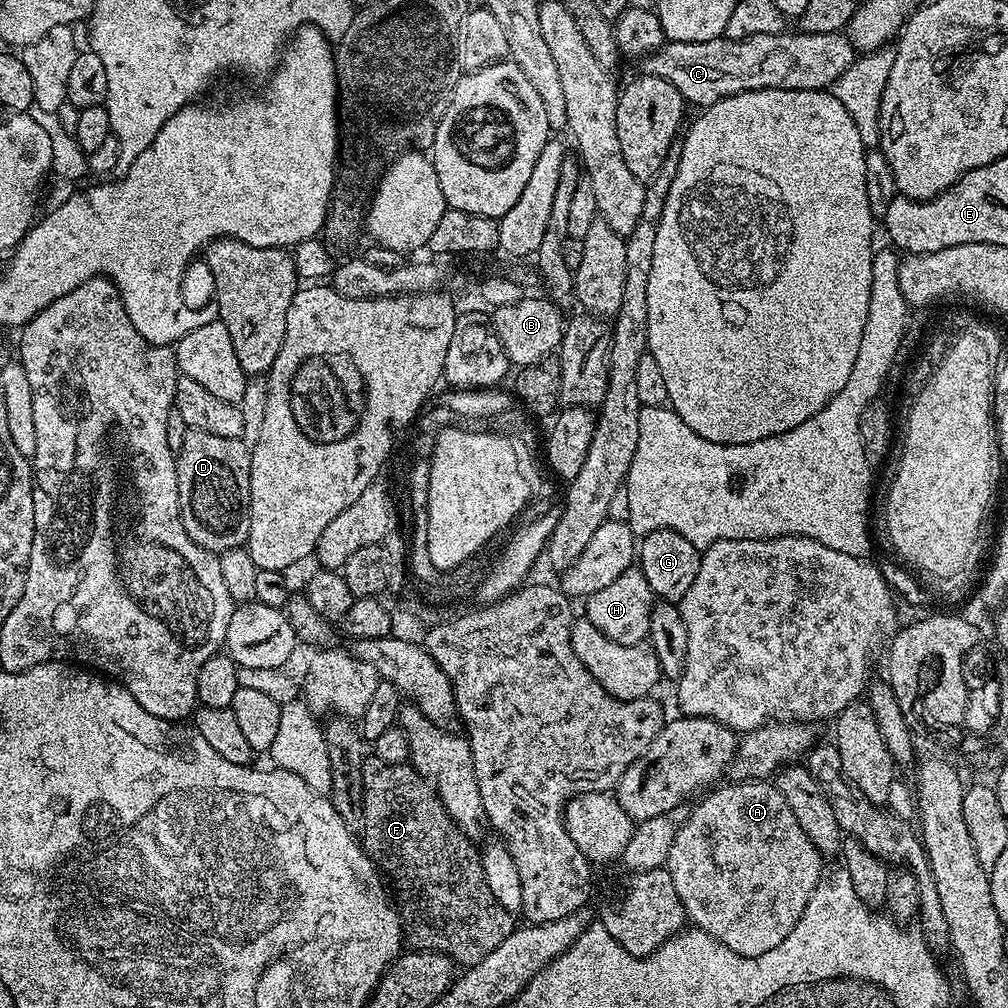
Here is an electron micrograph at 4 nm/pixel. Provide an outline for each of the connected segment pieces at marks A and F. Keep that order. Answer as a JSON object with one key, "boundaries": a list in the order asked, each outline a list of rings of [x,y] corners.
{"boundaries":[[[[767,779],[742,780],[720,787],[713,787],[705,800],[697,799],[691,805],[692,813],[682,820],[674,834],[666,867],[670,878],[674,878],[674,890],[678,890],[685,917],[691,923],[693,920],[699,931],[710,934],[710,938],[734,950],[734,954],[761,956],[766,950],[782,946],[786,934],[802,918],[806,902],[810,902],[822,879],[822,857],[806,830],[798,826],[790,802],[786,802],[775,783]]],[[[368,758],[364,761],[364,822],[362,825],[362,847],[368,853],[373,864],[382,873],[383,879],[390,885],[391,895],[394,897],[394,903],[397,912],[400,914],[400,922],[404,925],[405,941],[413,949],[423,950],[426,952],[440,952],[444,956],[452,959],[453,965],[471,966],[478,962],[482,962],[484,958],[492,950],[502,945],[506,938],[510,937],[514,929],[513,913],[507,912],[502,906],[502,902],[498,902],[498,898],[494,898],[494,894],[490,894],[490,886],[486,886],[486,878],[482,870],[482,862],[480,861],[480,852],[475,848],[473,841],[460,829],[457,824],[452,821],[450,814],[442,806],[440,796],[436,793],[435,787],[421,773],[412,767],[411,763],[403,764],[382,764],[375,758]]]]}

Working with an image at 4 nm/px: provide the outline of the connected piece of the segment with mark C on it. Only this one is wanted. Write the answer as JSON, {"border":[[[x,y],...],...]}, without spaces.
{"border":[[[785,30],[778,34],[754,34],[754,38],[742,38],[729,42],[721,38],[715,42],[678,42],[668,40],[663,46],[656,49],[649,56],[639,61],[639,71],[645,76],[666,78],[678,94],[689,105],[700,104],[706,109],[714,102],[727,96],[742,94],[750,90],[821,90],[831,89],[834,81],[856,62],[857,51],[852,47],[844,32],[831,32],[830,34],[810,34],[799,30]]]}

